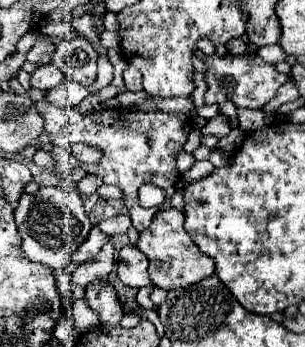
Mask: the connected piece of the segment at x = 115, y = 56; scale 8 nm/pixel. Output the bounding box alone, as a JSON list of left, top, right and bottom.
[108,49,128,95]

